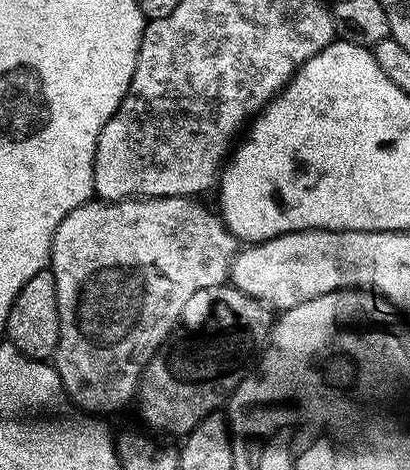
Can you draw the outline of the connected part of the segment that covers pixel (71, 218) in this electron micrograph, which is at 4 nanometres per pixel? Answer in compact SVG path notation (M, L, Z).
M142 197L127 201L93 199L82 207L74 207L74 211L70 211L66 219L58 223L58 231L54 231L52 236L50 262L58 291L58 319L60 320L60 342L54 354L54 366L61 377L69 400L81 410L92 415L104 415L100 413L112 413L115 409L122 408L131 397L133 400L137 396L144 368L179 326L176 324L179 323L184 308L191 303L192 297L198 296L203 289L219 290L228 281L228 272L238 252L236 236L224 226L224 221L215 208L207 209L200 201L203 200L196 197Z

